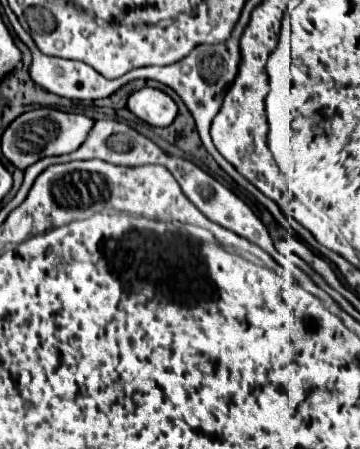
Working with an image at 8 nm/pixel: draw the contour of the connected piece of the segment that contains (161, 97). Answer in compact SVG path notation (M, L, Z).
M142 88L128 100L128 110L152 126L170 126L178 114L176 102L162 90Z

